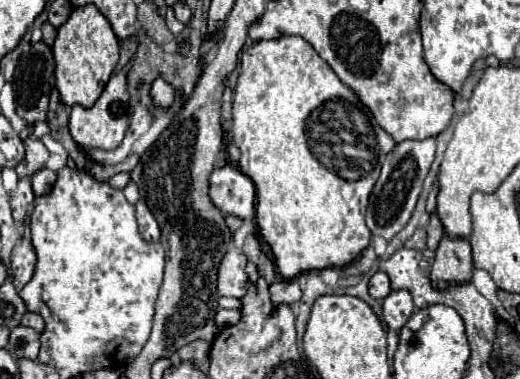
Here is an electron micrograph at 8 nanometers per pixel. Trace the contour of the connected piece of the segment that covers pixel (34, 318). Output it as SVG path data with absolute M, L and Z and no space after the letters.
M27 311L27 313L23 315L23 321L21 321L21 323L27 325L27 327L33 327L33 329L39 331L39 333L45 331L45 321L43 321L43 317L41 317L39 313L31 313L31 311Z

